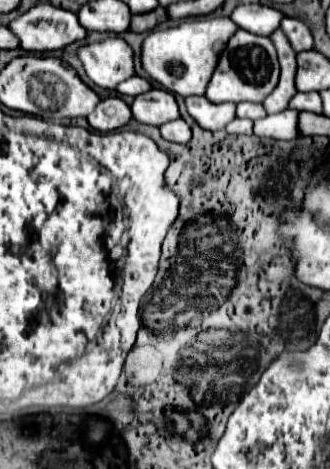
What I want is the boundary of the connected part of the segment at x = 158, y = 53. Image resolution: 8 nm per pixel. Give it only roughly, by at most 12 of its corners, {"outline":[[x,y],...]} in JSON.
{"outline":[[230,18],[158,28],[142,66],[184,98],[204,96]]}

